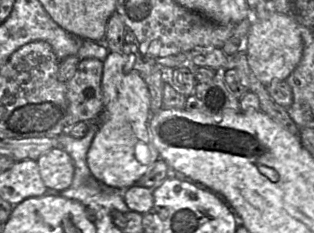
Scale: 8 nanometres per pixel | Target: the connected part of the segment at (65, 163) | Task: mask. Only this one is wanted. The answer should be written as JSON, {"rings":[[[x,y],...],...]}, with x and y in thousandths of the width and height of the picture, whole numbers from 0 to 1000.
{"rings":[[[191,635],[134,661],[118,691],[131,764],[153,811],[204,820],[223,803],[236,760],[236,695]]]}

